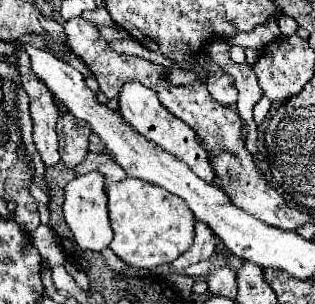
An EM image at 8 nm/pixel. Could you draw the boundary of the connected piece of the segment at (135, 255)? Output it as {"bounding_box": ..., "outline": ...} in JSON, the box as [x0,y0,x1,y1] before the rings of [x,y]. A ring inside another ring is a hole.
{"bounding_box":[107,178,195,270],"outline":[[[125,178],[123,182],[107,186],[107,198],[109,220],[115,232],[109,248],[129,266],[149,270],[159,264],[177,260],[183,252],[187,252],[193,246],[195,216],[189,210],[189,206],[175,194],[161,190],[151,182]]]}

